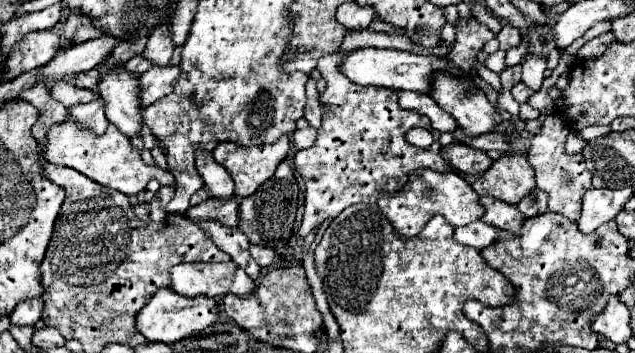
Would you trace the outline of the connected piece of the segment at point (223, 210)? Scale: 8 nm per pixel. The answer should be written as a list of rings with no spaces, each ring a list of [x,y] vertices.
[[[208,198],[206,202],[198,206],[188,208],[188,218],[190,220],[218,220],[228,226],[238,226],[238,198],[232,200],[214,200]]]

